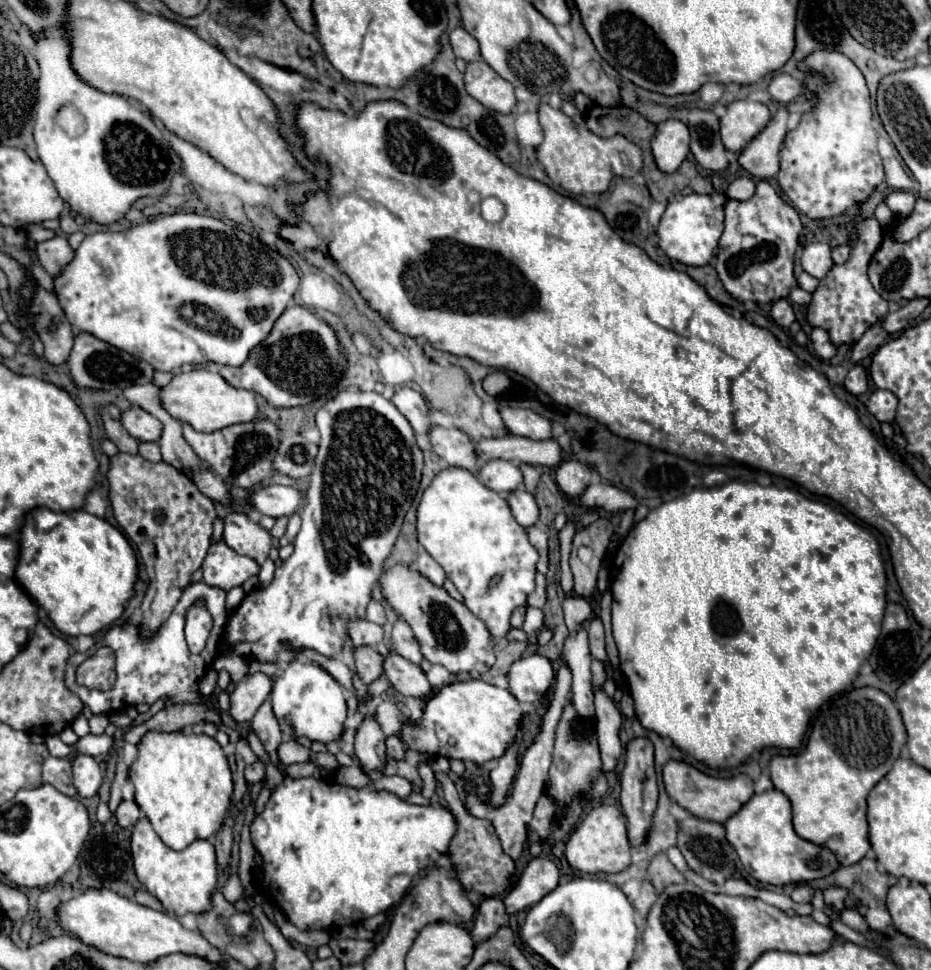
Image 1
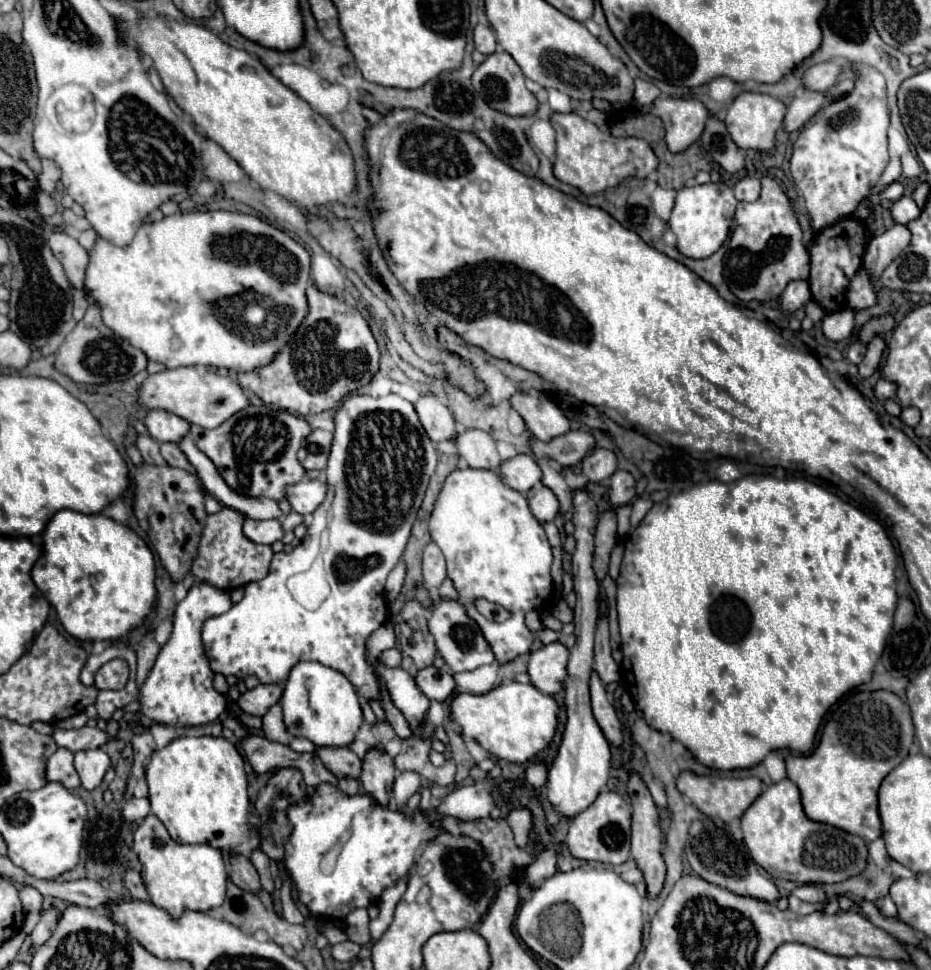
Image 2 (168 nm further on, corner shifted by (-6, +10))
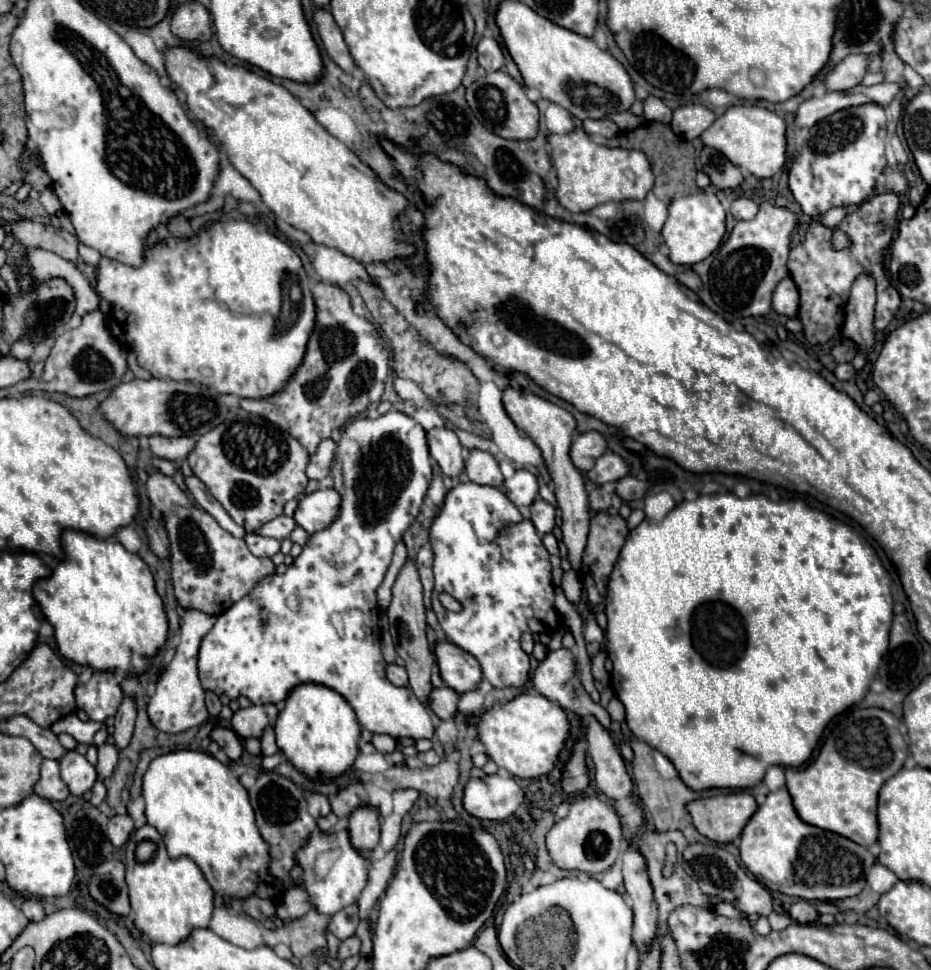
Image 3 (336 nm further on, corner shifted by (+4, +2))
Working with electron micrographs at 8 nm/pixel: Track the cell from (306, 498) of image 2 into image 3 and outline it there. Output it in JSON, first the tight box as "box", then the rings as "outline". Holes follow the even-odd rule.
{"box":[295,488,341,534],"outline":[[[335,488],[329,490],[317,490],[313,494],[307,494],[297,510],[295,510],[295,522],[305,528],[309,534],[315,534],[319,530],[325,530],[331,526],[339,516],[341,496]]]}

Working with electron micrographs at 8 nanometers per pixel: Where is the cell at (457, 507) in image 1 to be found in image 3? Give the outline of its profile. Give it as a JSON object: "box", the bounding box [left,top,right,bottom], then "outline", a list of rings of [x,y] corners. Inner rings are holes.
{"box":[429,482,559,688],"outline":[[[475,482],[457,484],[447,492],[441,514],[433,520],[429,532],[431,548],[435,554],[435,588],[433,588],[433,610],[447,638],[461,650],[475,656],[481,664],[483,676],[495,688],[521,688],[529,680],[529,656],[521,650],[519,640],[525,630],[529,632],[553,632],[559,628],[559,616],[555,610],[555,586],[551,580],[549,552],[545,550],[541,536],[537,534],[531,520],[523,518],[517,506],[493,486],[479,486]],[[439,594],[451,594],[459,604],[461,612],[449,612],[441,606]]]}

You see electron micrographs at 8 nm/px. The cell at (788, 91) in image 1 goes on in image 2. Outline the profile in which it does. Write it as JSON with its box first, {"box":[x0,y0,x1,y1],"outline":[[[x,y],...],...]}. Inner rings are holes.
{"box":[801,62,841,92],"outline":[[[823,62],[807,68],[801,76],[801,82],[811,92],[829,92],[835,86],[839,74],[841,74],[841,68],[837,64]]]}

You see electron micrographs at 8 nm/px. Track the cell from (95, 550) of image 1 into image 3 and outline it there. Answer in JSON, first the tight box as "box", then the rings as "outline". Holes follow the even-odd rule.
{"box":[33,530,169,676],"outline":[[[65,530],[61,540],[65,560],[57,564],[49,578],[39,580],[33,588],[35,600],[55,628],[61,656],[91,666],[95,672],[121,670],[129,676],[143,674],[151,668],[169,630],[151,570],[117,540],[99,540],[77,530]]]}

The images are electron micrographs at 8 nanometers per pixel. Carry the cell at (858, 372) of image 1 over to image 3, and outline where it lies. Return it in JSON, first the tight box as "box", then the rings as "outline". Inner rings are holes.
{"box":[843,274,875,370],"outline":[[[861,274],[851,288],[843,324],[843,336],[855,340],[855,344],[859,346],[859,354],[851,362],[855,370],[861,370],[865,366],[867,354],[873,350],[875,342],[873,314],[875,314],[875,282],[871,276]]]}

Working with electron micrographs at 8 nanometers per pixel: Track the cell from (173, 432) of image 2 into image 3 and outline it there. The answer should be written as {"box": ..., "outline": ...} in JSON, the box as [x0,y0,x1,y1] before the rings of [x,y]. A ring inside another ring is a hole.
{"box":[149,436,195,460],"outline":[[[151,436],[149,444],[151,444],[151,452],[157,458],[165,458],[165,460],[185,460],[189,452],[195,448],[195,440],[189,436],[181,436],[181,438]]]}

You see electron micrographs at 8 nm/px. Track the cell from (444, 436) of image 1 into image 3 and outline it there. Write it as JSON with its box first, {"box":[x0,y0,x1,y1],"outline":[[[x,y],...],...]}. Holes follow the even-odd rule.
{"box":[465,450,503,486],"outline":[[[471,450],[469,458],[465,460],[465,474],[471,482],[481,486],[503,486],[503,474],[499,470],[497,460],[483,450]]]}

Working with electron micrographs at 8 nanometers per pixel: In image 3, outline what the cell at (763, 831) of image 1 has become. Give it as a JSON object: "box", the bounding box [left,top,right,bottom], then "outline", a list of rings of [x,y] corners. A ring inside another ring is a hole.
{"box":[741,788,875,900],"outline":[[[779,788],[775,792],[771,792],[765,800],[763,806],[759,806],[759,810],[753,814],[753,818],[747,822],[743,834],[741,834],[741,860],[745,864],[745,868],[769,890],[775,892],[783,892],[787,896],[795,896],[795,898],[803,898],[803,900],[843,900],[843,898],[851,898],[861,894],[861,890],[865,888],[865,878],[869,868],[875,864],[875,856],[855,844],[853,840],[845,838],[845,836],[837,836],[833,832],[821,830],[817,826],[811,826],[807,822],[803,822],[791,802],[791,796],[787,792],[787,788]]]}

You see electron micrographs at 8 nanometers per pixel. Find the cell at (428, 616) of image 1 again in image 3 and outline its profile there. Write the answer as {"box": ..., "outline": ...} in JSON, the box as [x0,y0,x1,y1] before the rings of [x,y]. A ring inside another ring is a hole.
{"box":[435,642,483,694],"outline":[[[445,642],[437,644],[435,656],[443,682],[457,694],[479,688],[479,682],[483,678],[481,666],[471,654],[465,654],[465,650],[453,646],[451,642]]]}

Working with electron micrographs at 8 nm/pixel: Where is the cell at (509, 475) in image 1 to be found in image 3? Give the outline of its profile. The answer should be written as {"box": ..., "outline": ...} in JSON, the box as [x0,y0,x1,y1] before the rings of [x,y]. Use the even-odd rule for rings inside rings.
{"box":[501,470,539,506],"outline":[[[517,470],[517,474],[509,480],[503,482],[501,490],[507,494],[507,498],[515,504],[515,506],[531,506],[533,500],[537,498],[537,492],[539,492],[539,484],[537,484],[537,478],[527,472],[527,470]]]}

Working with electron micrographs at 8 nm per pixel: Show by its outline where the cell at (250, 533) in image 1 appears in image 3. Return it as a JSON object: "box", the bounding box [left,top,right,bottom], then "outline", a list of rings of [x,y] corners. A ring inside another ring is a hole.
{"box":[245,534,281,558],"outline":[[[247,534],[245,536],[245,542],[247,542],[247,548],[255,556],[265,556],[265,558],[275,556],[279,552],[279,548],[281,548],[281,542],[279,540],[265,538],[265,536],[259,536],[259,534]]]}

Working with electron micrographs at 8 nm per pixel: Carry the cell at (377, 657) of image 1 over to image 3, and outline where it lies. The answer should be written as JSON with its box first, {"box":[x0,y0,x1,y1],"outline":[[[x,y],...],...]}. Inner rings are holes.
{"box":[387,664,409,686],"outline":[[[389,664],[387,666],[387,678],[389,682],[393,682],[395,686],[407,686],[409,680],[407,680],[407,670],[403,666],[397,666],[397,664]]]}

